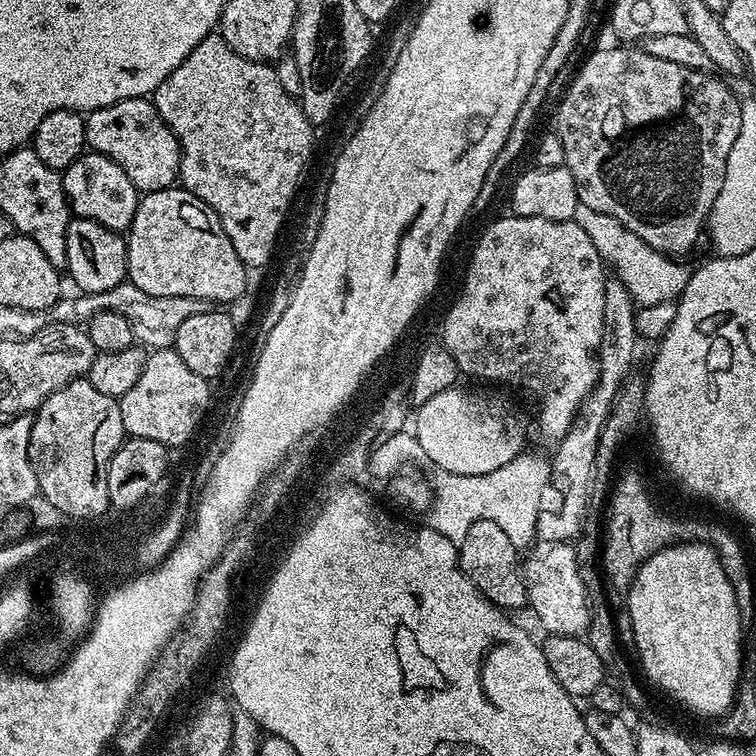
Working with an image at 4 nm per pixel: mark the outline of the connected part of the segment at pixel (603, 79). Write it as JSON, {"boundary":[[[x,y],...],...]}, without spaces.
{"boundary":[[[616,46],[620,48],[604,48],[596,52],[576,72],[572,85],[564,92],[560,100],[560,109],[556,112],[556,128],[554,135],[562,142],[564,151],[564,167],[570,170],[574,178],[574,186],[578,190],[580,203],[598,214],[606,214],[626,226],[646,246],[673,258],[684,258],[687,252],[692,252],[699,242],[700,236],[705,235],[708,215],[712,212],[714,202],[718,198],[718,190],[722,190],[722,178],[726,178],[726,158],[730,158],[730,150],[734,150],[734,142],[742,126],[741,97],[736,97],[719,75],[709,74],[707,71],[688,69],[676,62],[663,58],[651,57],[636,46]]]}

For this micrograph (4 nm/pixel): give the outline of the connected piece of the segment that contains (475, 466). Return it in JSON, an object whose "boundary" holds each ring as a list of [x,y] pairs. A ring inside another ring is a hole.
{"boundary":[[[460,387],[442,390],[442,394],[434,394],[430,402],[415,409],[415,438],[422,456],[437,464],[439,471],[452,472],[455,476],[490,474],[490,470],[506,466],[506,462],[525,451],[524,428],[514,417],[495,408],[486,397]]]}

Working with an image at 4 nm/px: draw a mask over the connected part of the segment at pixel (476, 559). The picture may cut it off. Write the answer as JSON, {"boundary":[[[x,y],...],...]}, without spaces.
{"boundary":[[[479,520],[466,530],[466,538],[458,545],[460,569],[474,582],[474,586],[491,604],[497,608],[513,610],[524,608],[528,603],[528,591],[522,575],[522,560],[519,560],[518,549],[510,537],[495,522]]]}

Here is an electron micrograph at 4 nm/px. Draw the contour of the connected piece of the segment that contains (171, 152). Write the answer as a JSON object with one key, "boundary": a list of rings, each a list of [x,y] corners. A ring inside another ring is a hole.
{"boundary":[[[131,96],[129,100],[114,102],[84,116],[84,143],[91,151],[110,158],[122,166],[122,174],[134,182],[136,191],[157,192],[173,187],[180,174],[180,143],[166,126],[151,99]]]}

